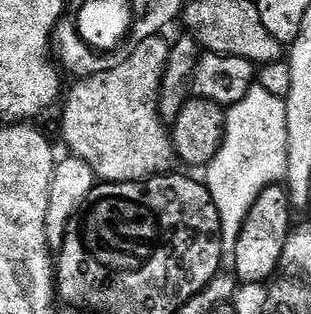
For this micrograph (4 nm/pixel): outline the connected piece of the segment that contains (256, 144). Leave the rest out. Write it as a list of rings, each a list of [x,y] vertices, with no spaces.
[[[257,85],[243,100],[226,110],[225,137],[221,141],[215,159],[205,167],[205,177],[203,176],[203,184],[209,190],[209,197],[213,200],[213,206],[216,209],[216,220],[221,220],[223,224],[229,225],[225,229],[226,238],[224,237],[224,240],[226,242],[236,241],[241,230],[238,223],[245,220],[247,211],[251,209],[255,199],[259,199],[262,191],[271,185],[280,184],[286,178],[288,167],[287,127],[281,120],[280,109],[280,99],[278,101],[275,96]]]

